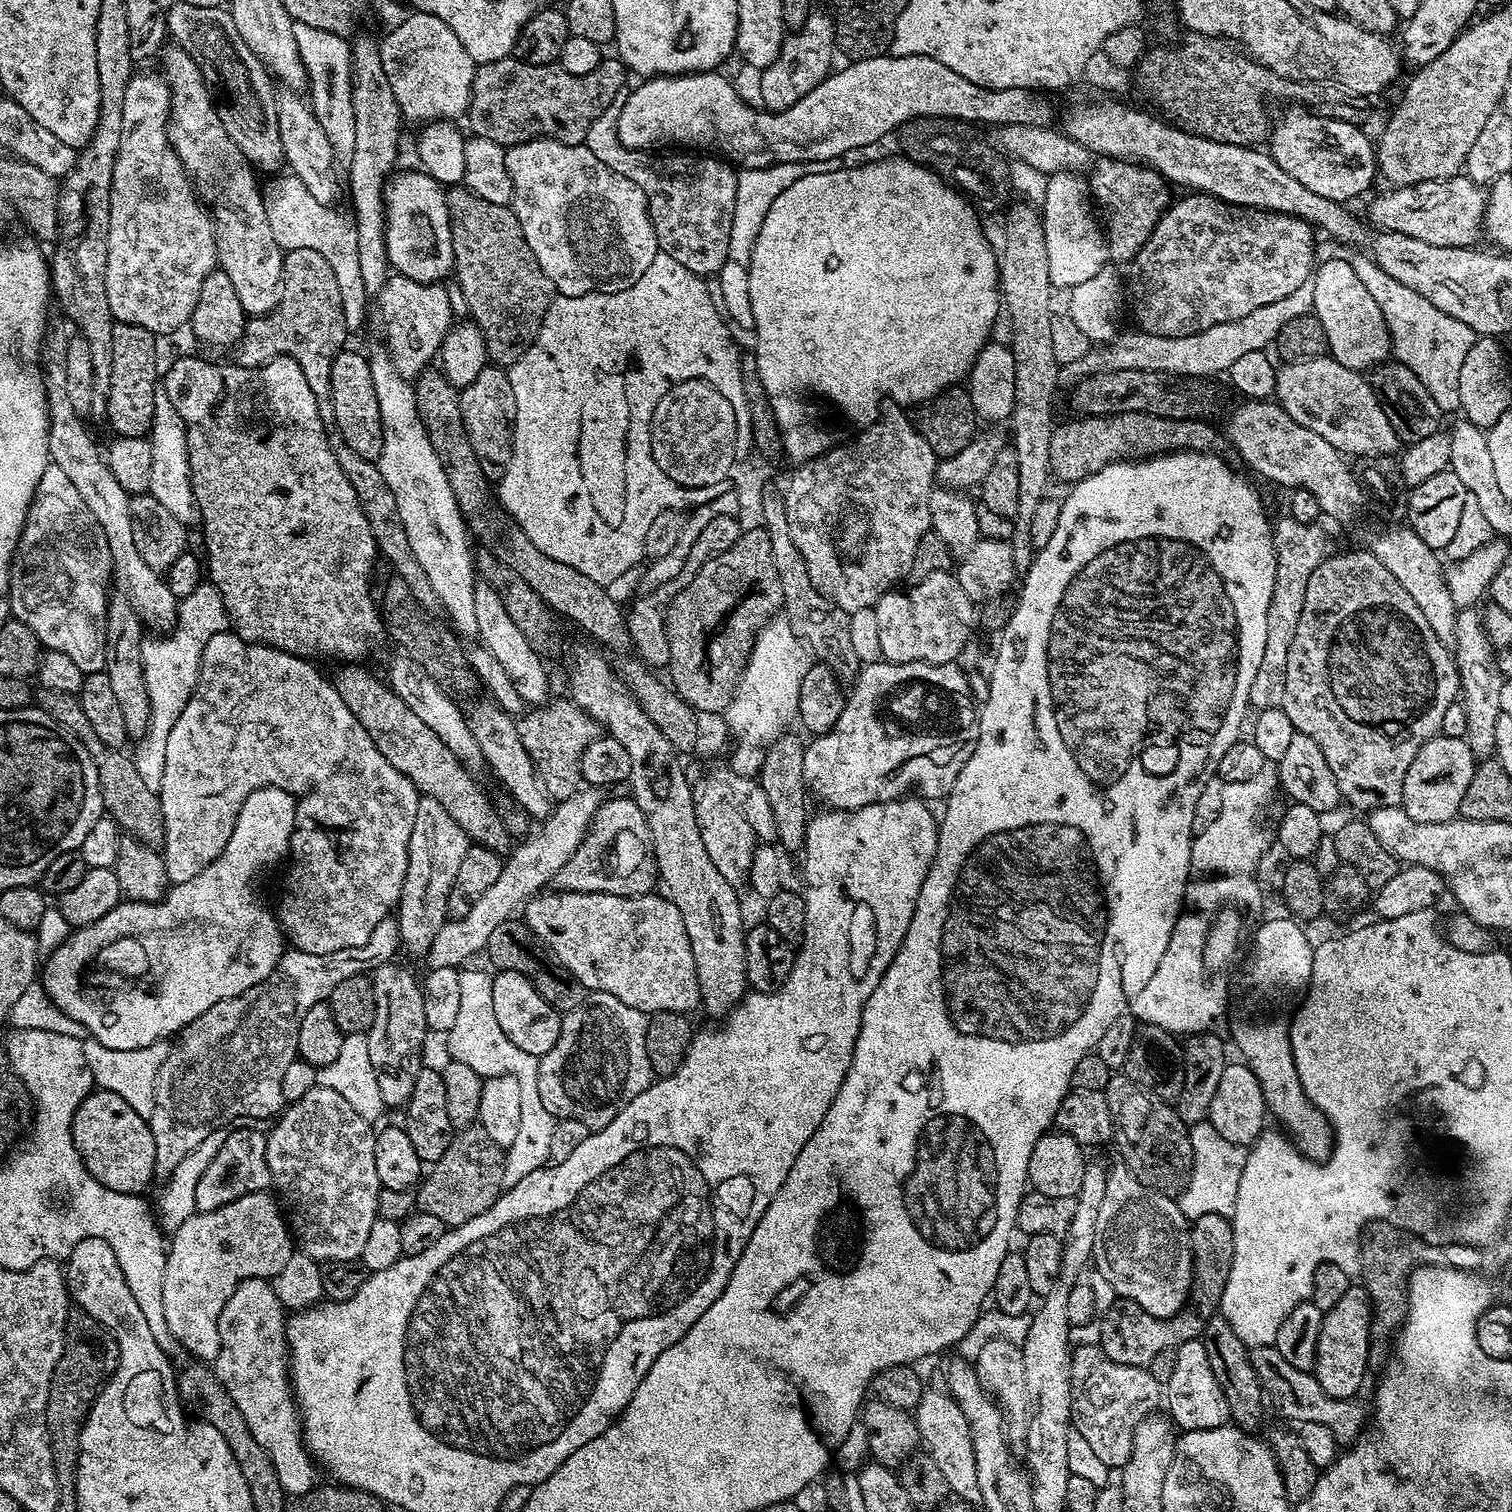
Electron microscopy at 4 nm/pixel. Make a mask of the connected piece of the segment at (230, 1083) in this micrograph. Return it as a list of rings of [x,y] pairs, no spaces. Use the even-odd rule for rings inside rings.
[[[389,918],[378,922],[374,934],[370,934],[368,941],[357,948],[343,948],[331,952],[329,956],[306,956],[295,950],[285,951],[269,979],[234,998],[226,998],[210,1006],[206,1014],[187,1024],[169,1047],[166,1062],[162,1062],[154,1082],[154,1110],[147,1121],[154,1134],[157,1173],[172,1172],[182,1158],[196,1152],[199,1144],[210,1139],[223,1124],[231,1125],[235,1116],[253,1116],[256,1120],[275,1117],[286,1104],[282,1094],[282,1077],[286,1075],[290,1062],[298,1058],[298,1030],[302,1026],[302,1018],[306,1018],[306,1010],[327,1001],[338,982],[371,973],[377,964],[389,963],[395,957],[392,955],[401,948],[400,928],[395,919]]]

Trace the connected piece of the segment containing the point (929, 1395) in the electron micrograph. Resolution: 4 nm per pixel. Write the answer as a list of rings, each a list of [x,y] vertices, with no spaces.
[[[925,1391],[924,1397],[914,1409],[916,1425],[923,1451],[942,1470],[942,1478],[948,1480],[949,1493],[965,1505],[982,1505],[982,1490],[978,1490],[978,1466],[974,1466],[974,1442],[970,1438],[970,1426],[962,1406],[947,1391]]]

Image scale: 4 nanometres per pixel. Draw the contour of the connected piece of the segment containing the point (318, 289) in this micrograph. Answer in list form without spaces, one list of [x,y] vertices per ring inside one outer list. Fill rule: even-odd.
[[[318,250],[285,251],[284,279],[279,293],[280,300],[273,312],[247,321],[246,340],[249,344],[248,353],[242,359],[243,367],[260,368],[275,356],[289,356],[298,362],[298,366],[302,366],[302,374],[306,374],[306,382],[310,384],[310,390],[318,402],[318,414],[322,418],[330,450],[334,450],[338,466],[342,466],[346,478],[350,478],[350,486],[354,486],[354,494],[358,494],[358,502],[362,502],[362,514],[366,514],[366,522],[374,534],[377,553],[394,566],[393,573],[402,578],[418,603],[427,608],[435,607],[434,588],[426,570],[422,569],[418,558],[414,556],[410,538],[406,538],[406,526],[402,526],[398,502],[394,502],[394,494],[390,494],[386,478],[382,478],[379,467],[373,461],[354,454],[354,450],[346,446],[346,438],[342,438],[342,430],[338,430],[338,422],[334,419],[330,370],[336,355],[347,345],[344,343],[350,336],[350,329],[346,326],[346,314],[342,314],[342,294],[338,294],[338,281],[334,278],[334,270],[330,270],[330,262],[326,262]]]

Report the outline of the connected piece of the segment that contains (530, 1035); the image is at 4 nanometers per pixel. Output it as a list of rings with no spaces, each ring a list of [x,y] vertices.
[[[497,971],[492,976],[492,1001],[494,1002],[494,1018],[498,1018],[498,1026],[526,1054],[534,1057],[545,1056],[558,1042],[560,1037],[561,1013],[556,1011],[542,994],[532,985],[529,977],[523,976],[520,972]]]

